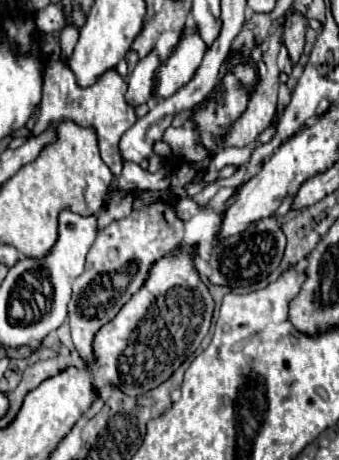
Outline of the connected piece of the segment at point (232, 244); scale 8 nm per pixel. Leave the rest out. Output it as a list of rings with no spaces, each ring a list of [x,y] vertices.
[[[275,217],[259,219],[259,221],[251,223],[245,231],[225,237],[213,247],[211,259],[209,259],[209,265],[211,265],[209,281],[213,285],[227,285],[231,289],[259,283],[259,281],[267,279],[269,273],[273,273],[279,267],[283,253],[285,253],[285,243],[287,243],[285,233],[277,225]]]

